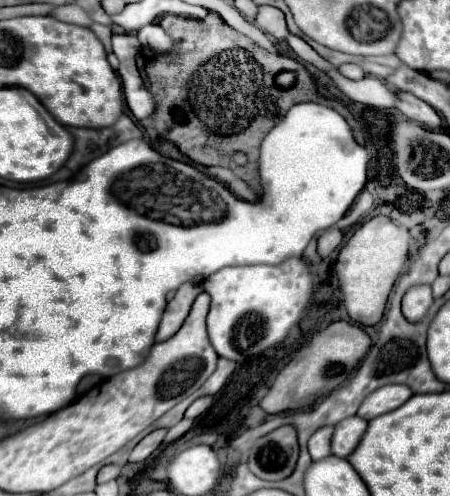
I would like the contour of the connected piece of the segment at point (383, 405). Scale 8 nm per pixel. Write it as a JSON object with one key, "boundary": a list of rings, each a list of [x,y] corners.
{"boundary":[[[386,385],[378,391],[370,393],[364,403],[358,409],[358,417],[372,421],[374,417],[398,409],[398,405],[404,405],[412,397],[412,389],[406,385]]]}

